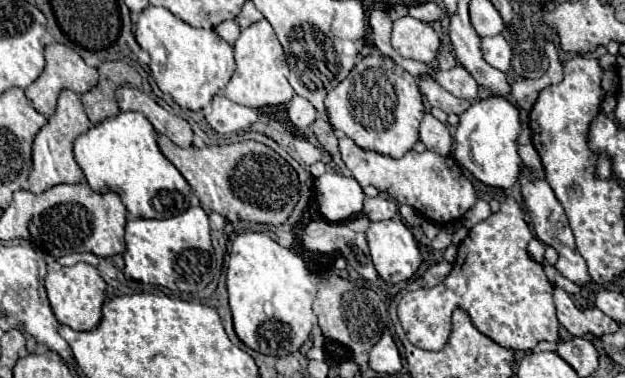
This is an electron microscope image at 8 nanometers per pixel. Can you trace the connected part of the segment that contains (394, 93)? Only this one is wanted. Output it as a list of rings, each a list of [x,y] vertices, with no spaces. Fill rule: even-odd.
[[[365,56],[349,76],[327,94],[325,108],[331,126],[363,150],[401,158],[419,140],[417,130],[423,118],[423,100],[417,80],[387,56]]]

